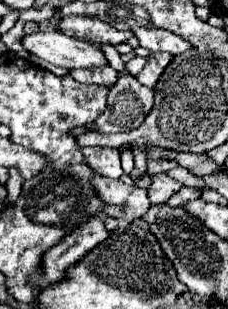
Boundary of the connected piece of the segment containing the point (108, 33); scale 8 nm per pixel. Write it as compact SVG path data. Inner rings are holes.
M61 17L57 21L57 31L73 35L79 41L101 43L101 45L119 45L133 37L133 31L117 31L115 27L95 21L93 17Z

